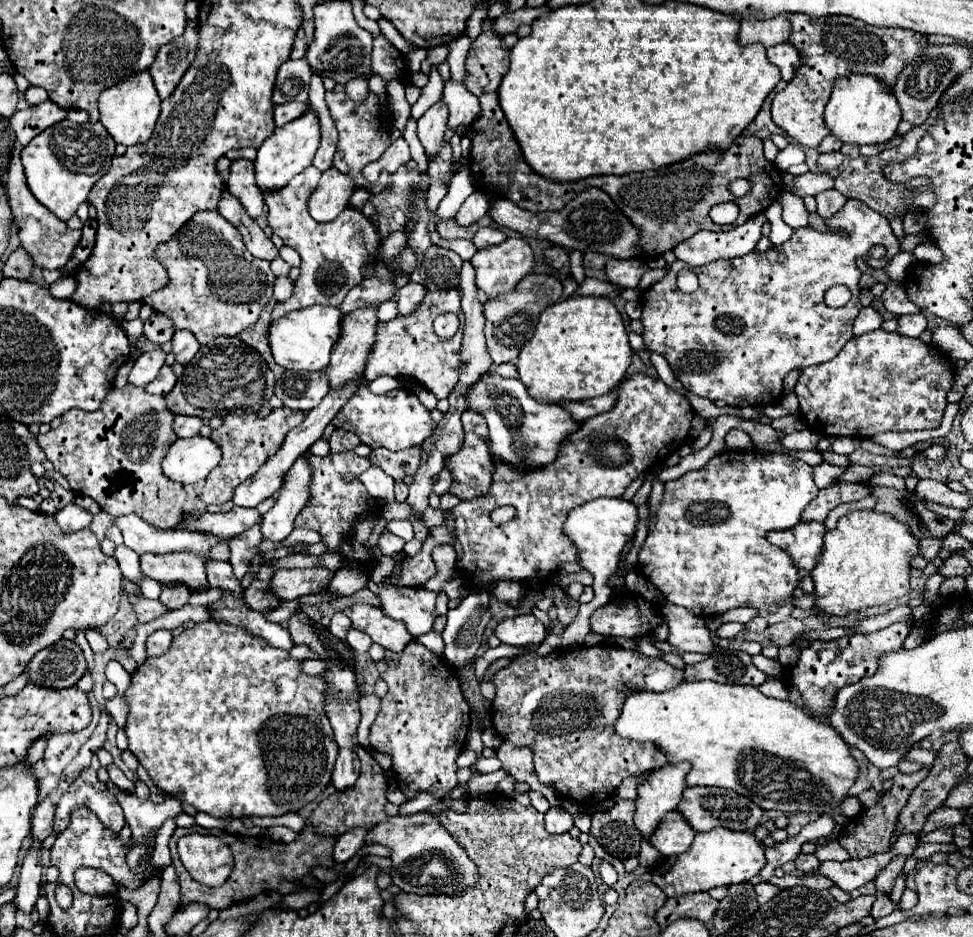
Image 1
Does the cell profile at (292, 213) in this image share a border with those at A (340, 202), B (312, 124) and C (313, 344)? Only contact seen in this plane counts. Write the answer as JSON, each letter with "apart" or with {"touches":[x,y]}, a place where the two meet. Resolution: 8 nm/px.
{"A":{"touches":[310,213]},"B":{"touches":[289,181]},"C":{"touches":[306,307]}}

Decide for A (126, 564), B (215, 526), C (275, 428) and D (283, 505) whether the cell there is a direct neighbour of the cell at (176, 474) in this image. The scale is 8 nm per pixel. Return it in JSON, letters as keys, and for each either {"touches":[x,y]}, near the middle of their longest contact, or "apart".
{"A":"apart","B":"apart","C":{"touches":[221,457]},"D":"apart"}

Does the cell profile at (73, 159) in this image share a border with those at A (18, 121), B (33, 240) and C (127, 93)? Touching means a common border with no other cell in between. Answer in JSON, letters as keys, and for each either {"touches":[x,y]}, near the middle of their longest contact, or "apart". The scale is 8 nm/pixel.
{"A":{"touches":[44,129]},"B":{"touches":[32,194]},"C":{"touches":[108,132]}}

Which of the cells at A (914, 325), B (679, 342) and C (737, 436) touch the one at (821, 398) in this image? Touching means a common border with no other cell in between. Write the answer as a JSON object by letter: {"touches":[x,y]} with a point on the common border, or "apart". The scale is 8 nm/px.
{"A":{"touches":[906,335]},"B":{"touches":[829,359]},"C":"apart"}

